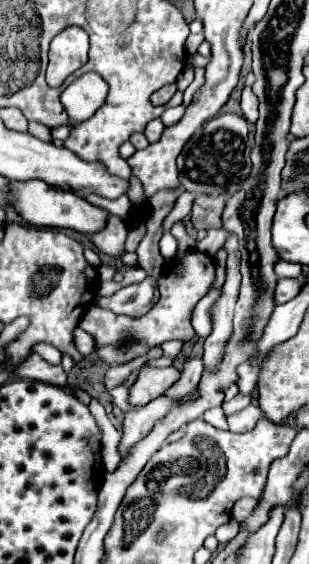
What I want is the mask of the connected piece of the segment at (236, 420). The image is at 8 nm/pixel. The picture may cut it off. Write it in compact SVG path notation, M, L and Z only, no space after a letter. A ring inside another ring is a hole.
M251 404L245 410L241 410L239 414L227 416L227 424L229 424L231 432L249 432L259 418L265 418L265 414L261 412L259 406Z

